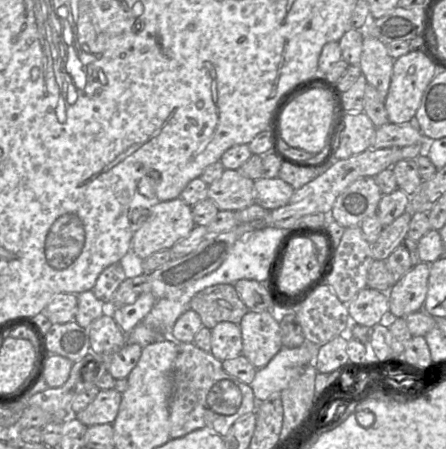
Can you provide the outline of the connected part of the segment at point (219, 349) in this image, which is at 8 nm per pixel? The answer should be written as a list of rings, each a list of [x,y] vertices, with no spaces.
[[[220,322],[211,329],[210,353],[220,361],[242,354],[242,335],[239,324]]]

